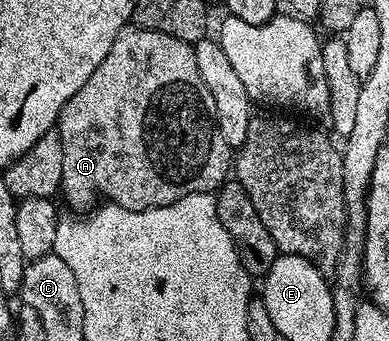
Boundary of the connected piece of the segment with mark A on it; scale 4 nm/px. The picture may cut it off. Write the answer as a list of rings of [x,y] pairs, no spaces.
[[[135,24],[126,25],[122,28],[122,32],[118,32],[114,45],[110,47],[110,52],[106,52],[106,60],[102,60],[102,64],[94,68],[90,80],[86,80],[86,84],[82,84],[82,88],[78,88],[78,92],[74,92],[70,100],[66,100],[60,113],[58,133],[62,140],[60,194],[76,209],[73,210],[76,212],[91,211],[101,200],[107,200],[127,210],[149,210],[155,206],[169,206],[172,202],[182,200],[182,196],[210,194],[224,185],[234,162],[233,147],[228,146],[226,140],[223,139],[222,132],[219,131],[214,98],[206,84],[203,83],[193,47],[174,36],[166,36],[166,32],[154,32]]]

